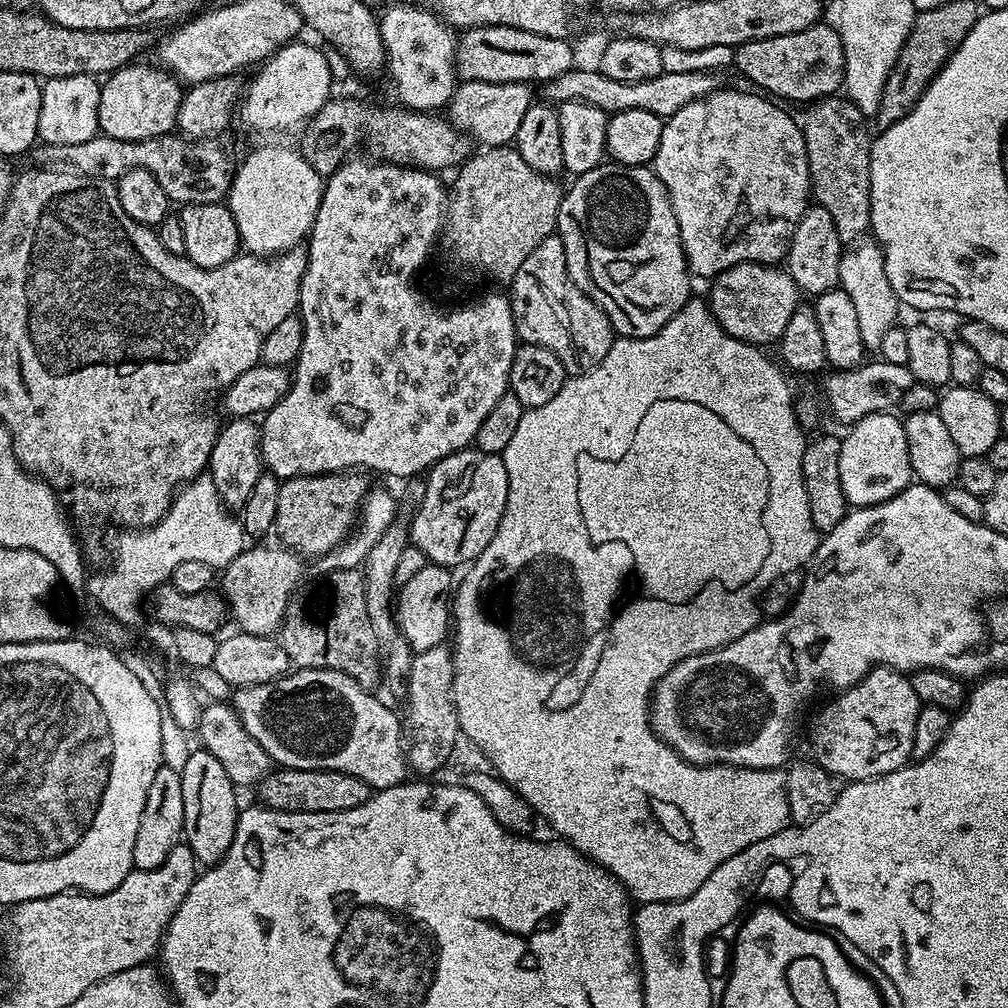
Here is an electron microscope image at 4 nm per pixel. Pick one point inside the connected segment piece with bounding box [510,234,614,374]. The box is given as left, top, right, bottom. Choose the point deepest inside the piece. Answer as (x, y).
(550, 310)

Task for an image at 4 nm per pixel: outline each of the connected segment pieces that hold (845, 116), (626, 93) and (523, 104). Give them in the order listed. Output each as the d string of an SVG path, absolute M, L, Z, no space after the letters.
M840 94L822 96L807 105L808 113L802 116L808 169L812 186L810 196L819 207L834 218L834 230L838 230L840 243L845 246L855 246L865 239L870 232L870 150L872 140L868 136L869 121L860 113L860 108L854 106L851 100Z
M581 66L573 67L571 72L562 74L547 81L543 85L544 92L549 101L563 102L566 100L581 100L592 106L598 106L598 110L607 112L609 114L614 112L621 112L622 110L650 110L650 114L658 114L662 117L669 117L686 106L690 102L694 102L698 98L708 96L712 92L717 91L721 87L722 81L715 76L712 72L671 72L671 70L665 70L659 72L654 78L646 78L645 80L639 80L638 82L622 82L618 78L610 78L605 72L592 68L580 68Z
M465 80L457 83L456 91L446 105L446 116L455 128L467 132L477 145L484 148L502 148L515 141L522 117L534 102L532 90L529 85L518 82Z

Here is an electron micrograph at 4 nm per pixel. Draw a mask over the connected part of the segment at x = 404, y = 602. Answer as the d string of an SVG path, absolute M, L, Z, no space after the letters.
M427 564L410 582L399 585L398 595L394 600L394 619L399 635L404 638L413 653L425 652L441 647L445 643L444 639L449 639L450 629L454 624L454 580L453 573L449 569L440 567L439 564Z

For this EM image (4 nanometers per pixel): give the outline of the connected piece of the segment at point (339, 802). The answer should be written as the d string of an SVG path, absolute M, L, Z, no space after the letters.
M280 768L273 770L260 781L259 803L266 808L279 812L341 812L354 810L354 806L362 806L370 795L368 783L362 778L354 778L354 774L342 774L334 770L294 770Z

